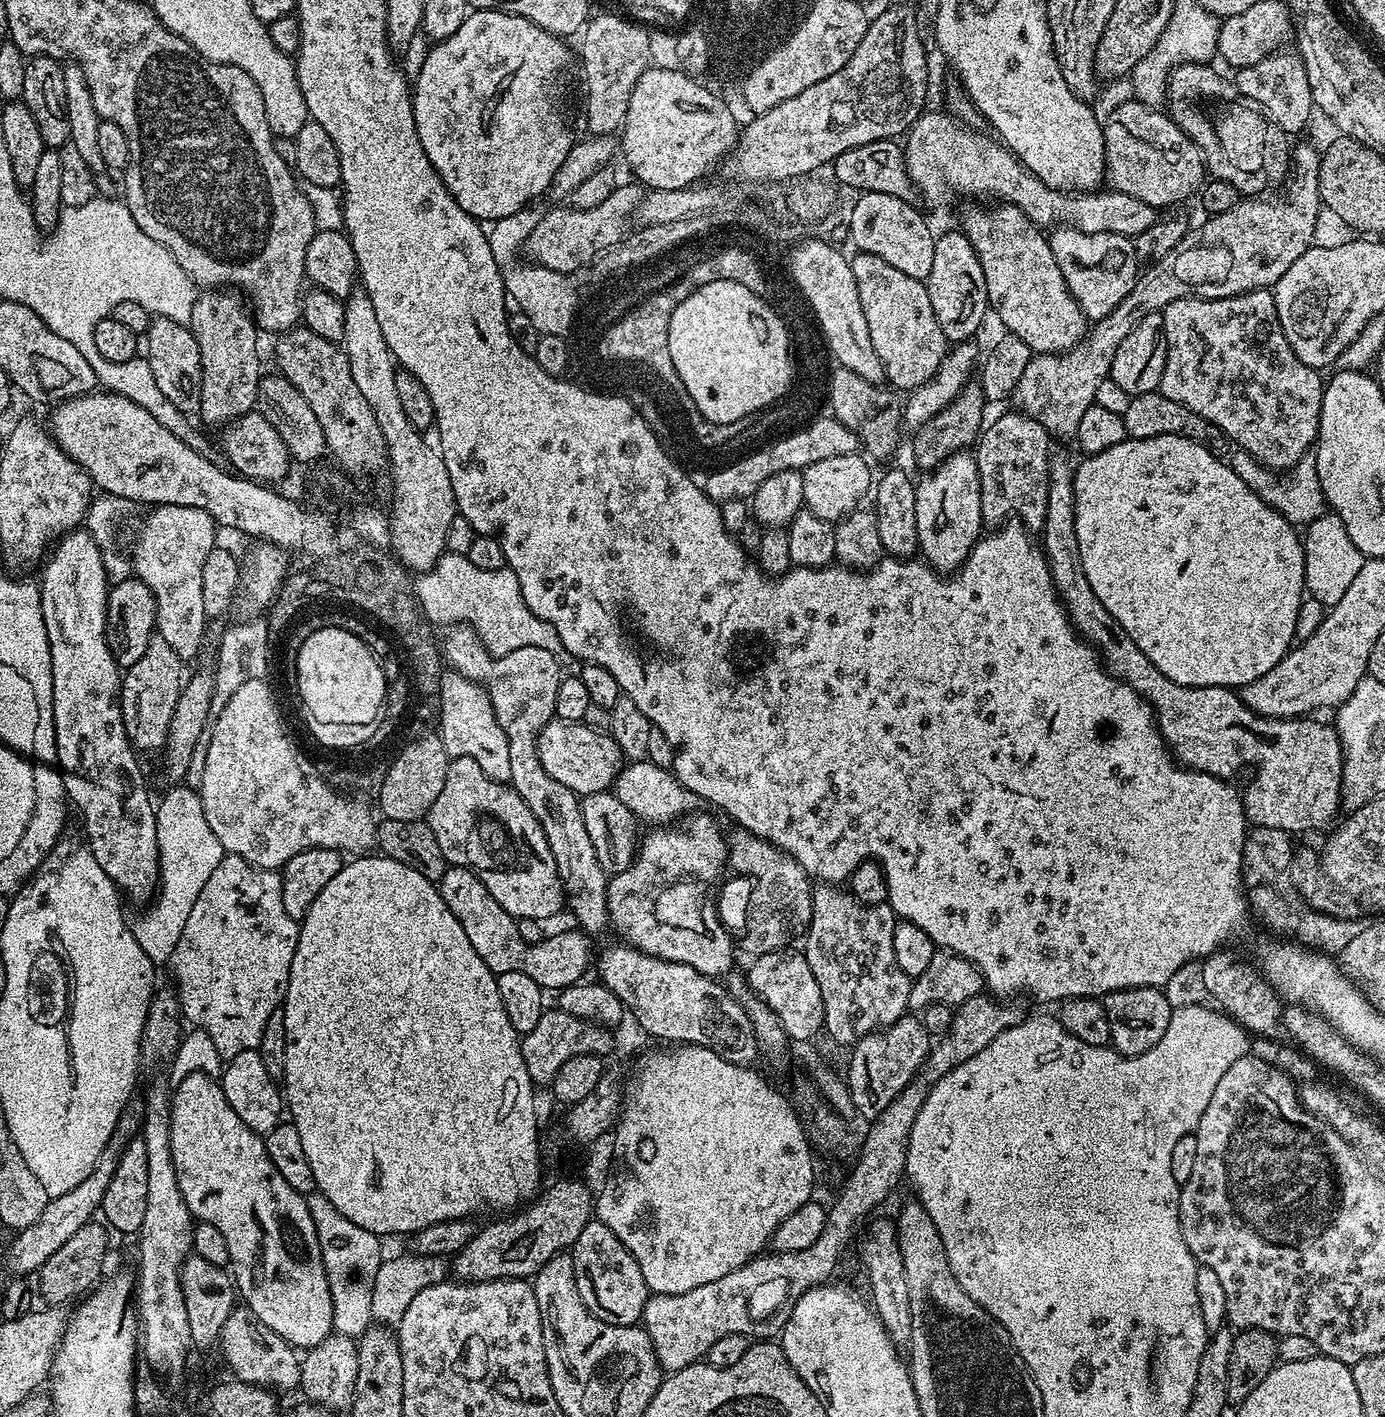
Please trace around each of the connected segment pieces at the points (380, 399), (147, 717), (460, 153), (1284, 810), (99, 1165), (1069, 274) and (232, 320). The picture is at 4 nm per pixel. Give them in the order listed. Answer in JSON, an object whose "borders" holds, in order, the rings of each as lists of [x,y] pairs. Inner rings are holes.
{"borders":[[[[356,290],[344,300],[346,326],[342,347],[350,362],[350,374],[354,374],[354,382],[359,392],[366,397],[366,402],[374,410],[374,418],[378,418],[384,440],[388,443],[388,462],[392,472],[392,510],[388,516],[391,551],[396,560],[413,573],[428,572],[446,552],[446,529],[456,517],[456,499],[450,486],[450,474],[446,474],[446,462],[439,451],[423,440],[421,429],[416,428],[406,418],[406,410],[402,410],[402,401],[398,398],[394,378],[398,365],[392,359],[392,352],[386,346],[386,338],[382,338],[382,326],[378,326],[378,318],[374,315],[374,302],[362,290]]],[[[153,635],[146,654],[134,662],[134,666],[123,669],[120,682],[120,713],[126,726],[126,734],[132,747],[144,752],[159,753],[168,740],[170,720],[174,718],[174,708],[178,706],[180,691],[186,683],[185,661],[174,654],[174,649],[166,643],[166,638]]],[[[491,10],[473,11],[450,34],[450,38],[433,43],[428,57],[420,64],[420,73],[414,76],[414,95],[412,97],[412,109],[414,110],[414,122],[418,126],[418,138],[422,142],[422,150],[426,150],[426,158],[430,158],[430,166],[438,170],[438,178],[450,190],[454,202],[466,210],[475,220],[491,222],[498,218],[506,218],[506,214],[514,214],[518,210],[529,207],[535,196],[540,196],[549,191],[552,186],[554,174],[558,174],[558,166],[566,162],[566,154],[570,154],[574,143],[574,135],[568,129],[568,120],[564,117],[564,108],[560,105],[560,75],[568,68],[568,48],[561,37],[542,30],[532,20],[521,16],[515,16],[509,12],[494,12]]],[[[1053,459],[1048,465],[1048,493],[1046,494],[1046,518],[1042,529],[1042,547],[1044,550],[1044,558],[1052,575],[1052,586],[1055,595],[1060,597],[1063,611],[1068,613],[1068,623],[1076,629],[1077,637],[1081,641],[1092,645],[1093,649],[1098,653],[1103,665],[1108,669],[1111,676],[1115,676],[1117,680],[1122,681],[1135,691],[1139,692],[1149,704],[1152,705],[1152,711],[1156,718],[1156,724],[1160,728],[1160,733],[1164,739],[1165,745],[1170,749],[1173,757],[1183,767],[1193,768],[1195,772],[1205,772],[1211,776],[1221,778],[1232,778],[1239,768],[1244,768],[1249,764],[1252,767],[1252,789],[1243,793],[1244,812],[1248,815],[1249,825],[1255,827],[1272,827],[1274,830],[1297,834],[1297,832],[1316,832],[1319,828],[1324,828],[1328,823],[1331,825],[1337,819],[1336,811],[1341,811],[1341,780],[1343,778],[1343,746],[1340,744],[1339,735],[1335,727],[1331,723],[1323,724],[1322,721],[1316,720],[1320,718],[1293,718],[1290,720],[1279,720],[1278,718],[1270,718],[1268,716],[1259,716],[1254,710],[1250,710],[1240,701],[1239,695],[1233,689],[1219,688],[1218,686],[1210,686],[1209,688],[1191,688],[1190,686],[1182,686],[1178,682],[1170,682],[1170,678],[1166,678],[1166,674],[1162,674],[1162,670],[1158,670],[1158,666],[1154,666],[1154,662],[1150,662],[1150,658],[1146,658],[1146,654],[1142,654],[1142,650],[1138,650],[1138,646],[1134,646],[1134,642],[1130,642],[1130,634],[1126,634],[1126,630],[1122,630],[1122,626],[1118,626],[1118,622],[1114,622],[1114,618],[1110,615],[1110,610],[1106,610],[1106,606],[1102,606],[1102,602],[1098,602],[1098,597],[1094,594],[1094,590],[1090,590],[1090,582],[1086,578],[1086,570],[1082,570],[1082,554],[1078,554],[1078,534],[1074,531],[1074,486],[1072,485],[1073,465],[1067,464],[1064,460]]],[[[130,1102],[126,1105],[118,1118],[118,1126],[114,1130],[112,1140],[102,1150],[90,1178],[86,1178],[81,1185],[74,1186],[74,1190],[70,1190],[70,1194],[58,1194],[51,1197],[46,1210],[42,1210],[42,1218],[38,1218],[36,1224],[26,1226],[15,1233],[16,1238],[4,1256],[4,1264],[13,1272],[11,1273],[13,1277],[27,1277],[27,1272],[39,1273],[40,1267],[44,1265],[46,1258],[50,1258],[50,1254],[54,1254],[54,1250],[60,1249],[76,1231],[82,1230],[82,1226],[93,1223],[95,1216],[92,1215],[97,1215],[100,1212],[100,1203],[106,1194],[106,1186],[110,1186],[110,1178],[118,1166],[120,1151],[129,1140],[141,1131],[143,1122],[143,1103]]],[[[1067,226],[1057,227],[1053,232],[1056,233],[1051,233],[1050,239],[1054,262],[1058,262],[1058,270],[1062,270],[1062,278],[1066,280],[1074,302],[1078,302],[1089,322],[1106,318],[1106,314],[1113,312],[1136,284],[1138,257],[1135,243],[1122,234],[1088,234]]],[[[236,290],[201,291],[194,302],[190,327],[202,354],[199,419],[219,426],[239,421],[257,407],[262,377],[260,352],[256,349],[258,325],[249,305]]]]}

